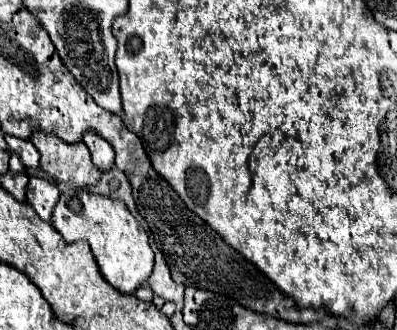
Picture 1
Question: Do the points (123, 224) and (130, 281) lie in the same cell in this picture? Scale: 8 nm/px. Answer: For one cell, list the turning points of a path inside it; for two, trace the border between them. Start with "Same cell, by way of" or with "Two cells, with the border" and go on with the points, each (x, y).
Same cell, by way of (115, 243)

